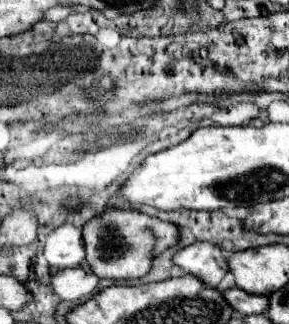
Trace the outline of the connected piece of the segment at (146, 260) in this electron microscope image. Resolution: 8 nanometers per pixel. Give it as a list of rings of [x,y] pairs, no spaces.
[[[105,208],[105,212],[83,226],[83,246],[85,246],[85,260],[89,268],[99,278],[113,278],[113,280],[131,280],[141,278],[149,272],[151,260],[173,246],[175,242],[175,228],[171,224],[163,224],[163,220],[155,220],[147,214],[137,210],[123,210],[123,208]]]

